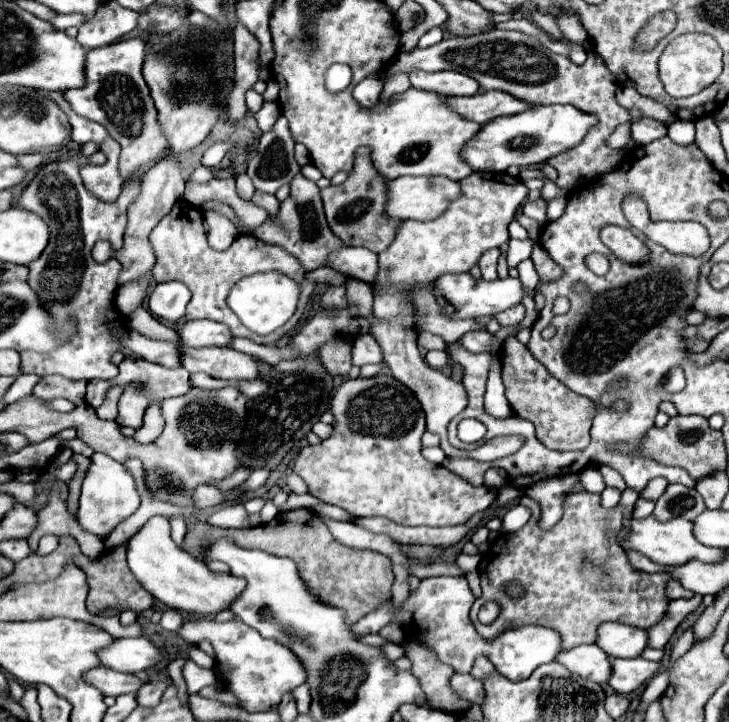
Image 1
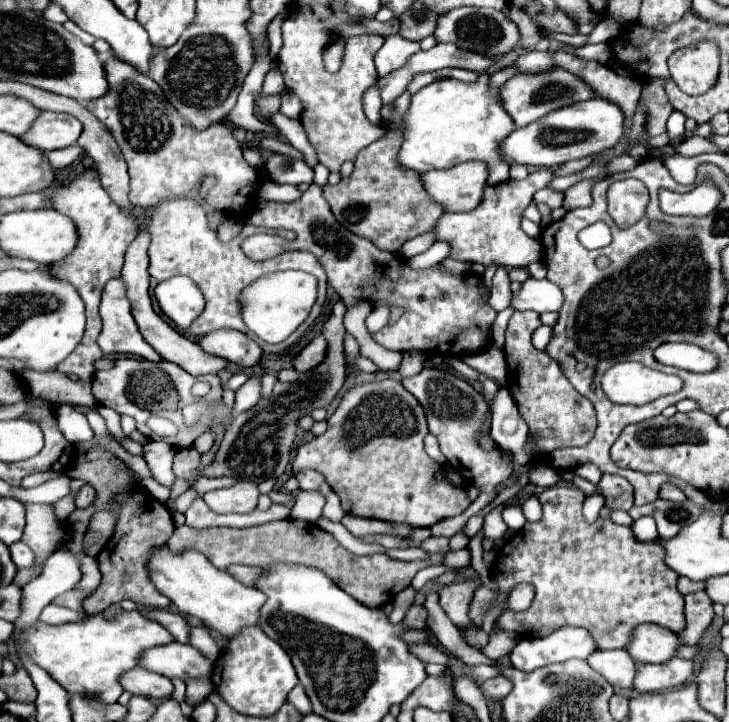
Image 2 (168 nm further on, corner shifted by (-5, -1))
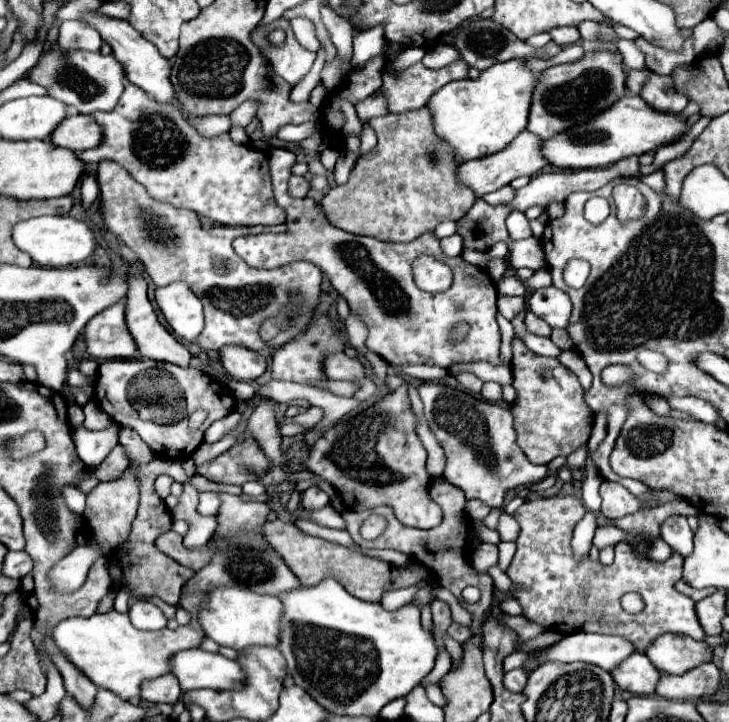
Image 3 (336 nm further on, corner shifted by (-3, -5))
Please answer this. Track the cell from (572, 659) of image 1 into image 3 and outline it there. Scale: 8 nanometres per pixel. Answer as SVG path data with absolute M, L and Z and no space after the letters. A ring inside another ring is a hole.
M634 653L612 671L612 677L624 691L628 689L634 695L650 695L656 691L662 673L644 653Z

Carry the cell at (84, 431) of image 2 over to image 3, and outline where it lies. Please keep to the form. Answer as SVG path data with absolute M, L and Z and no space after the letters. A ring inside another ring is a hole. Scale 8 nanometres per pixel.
M112 423L104 431L90 431L86 427L74 427L72 439L76 443L78 457L92 469L96 469L108 453L118 445L118 423Z

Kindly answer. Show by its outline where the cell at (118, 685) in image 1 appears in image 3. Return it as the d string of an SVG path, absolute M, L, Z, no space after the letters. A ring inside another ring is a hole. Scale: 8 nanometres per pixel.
M164 675L142 685L142 699L152 703L170 703L174 705L180 699L180 685L174 675Z

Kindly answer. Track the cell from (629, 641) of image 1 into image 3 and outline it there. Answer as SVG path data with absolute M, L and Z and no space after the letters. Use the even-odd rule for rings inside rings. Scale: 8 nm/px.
M674 633L660 635L658 641L646 649L646 655L662 673L672 675L682 675L696 665L712 661L712 649L706 641L696 641L692 637Z

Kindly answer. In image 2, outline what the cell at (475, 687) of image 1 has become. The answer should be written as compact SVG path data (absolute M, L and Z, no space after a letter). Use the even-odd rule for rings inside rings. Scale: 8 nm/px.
M498 675L498 677L494 677L494 679L484 681L484 685L480 685L480 691L484 693L484 697L486 697L488 701L498 703L498 701L502 701L502 699L512 691L512 683L510 683L506 677Z

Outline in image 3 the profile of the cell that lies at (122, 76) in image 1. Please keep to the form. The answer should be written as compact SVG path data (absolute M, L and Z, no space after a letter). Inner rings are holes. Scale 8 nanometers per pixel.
M132 83L126 85L114 111L94 113L94 117L104 127L104 141L96 149L78 153L84 163L116 161L142 183L154 199L192 209L220 225L250 227L286 221L286 211L274 201L266 151L238 145L228 133L212 139L202 137L184 121L178 109L152 101Z

